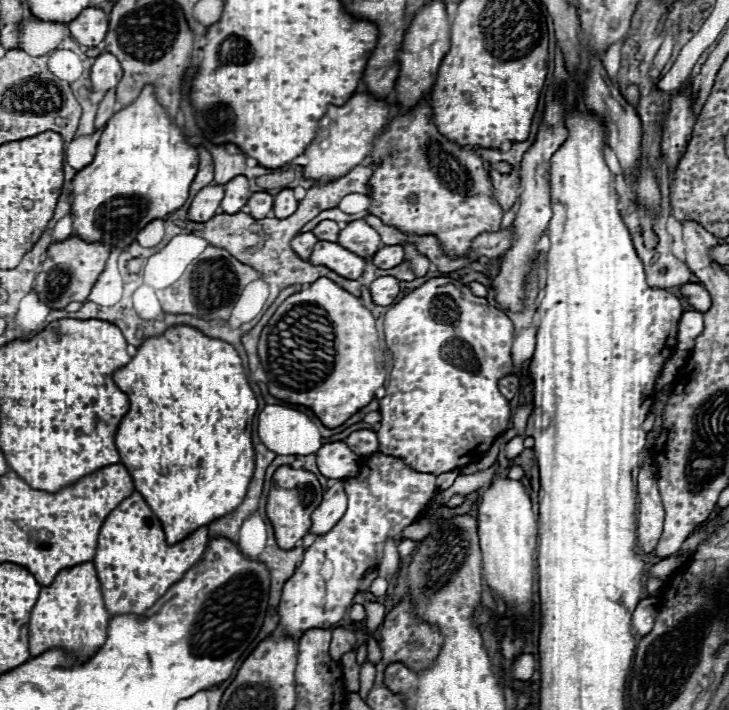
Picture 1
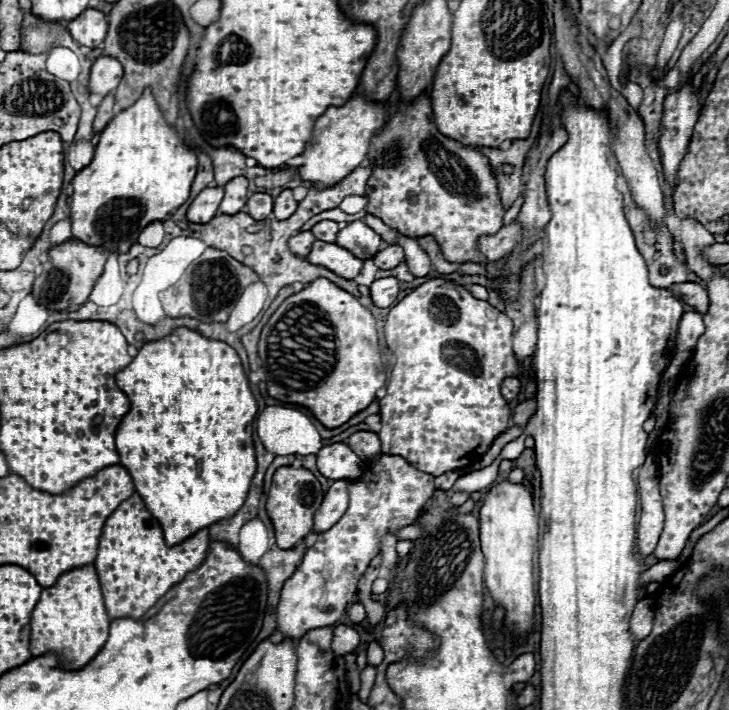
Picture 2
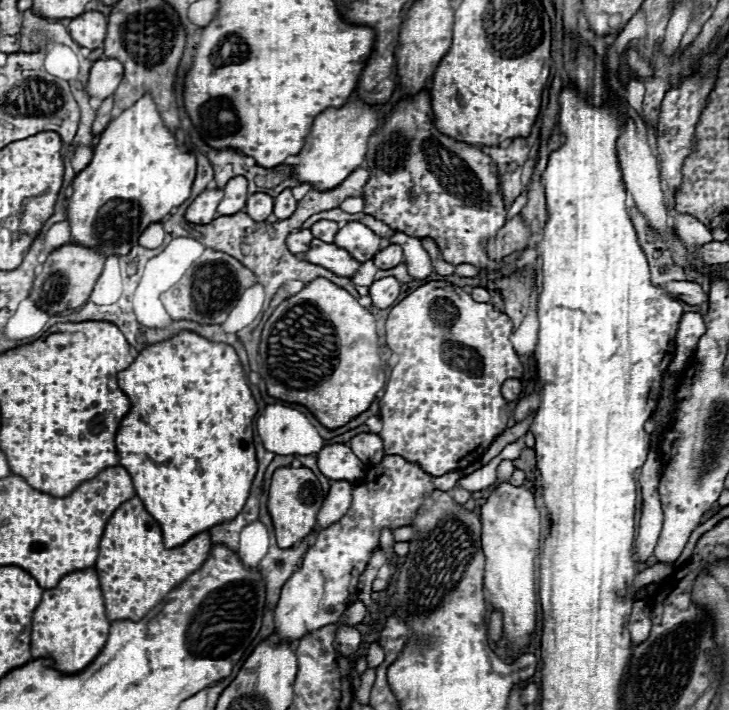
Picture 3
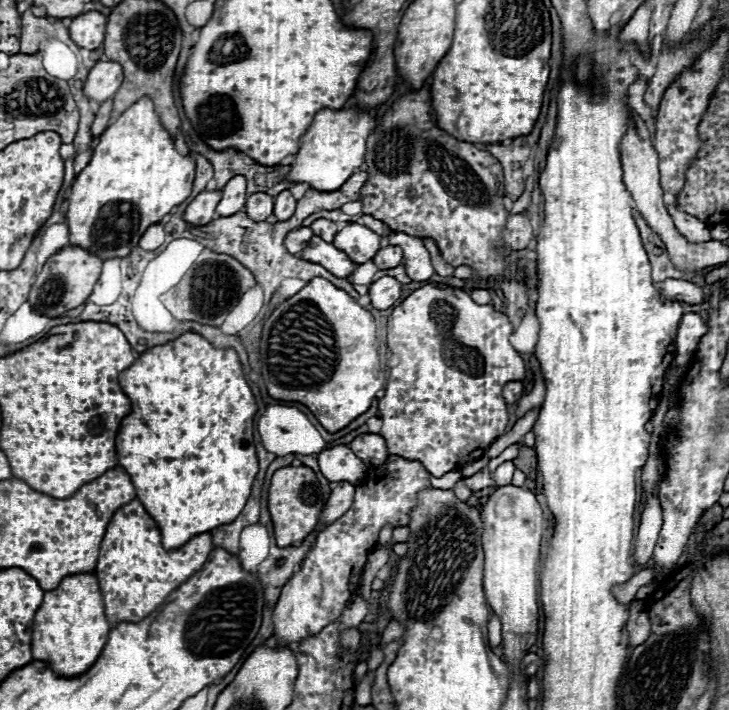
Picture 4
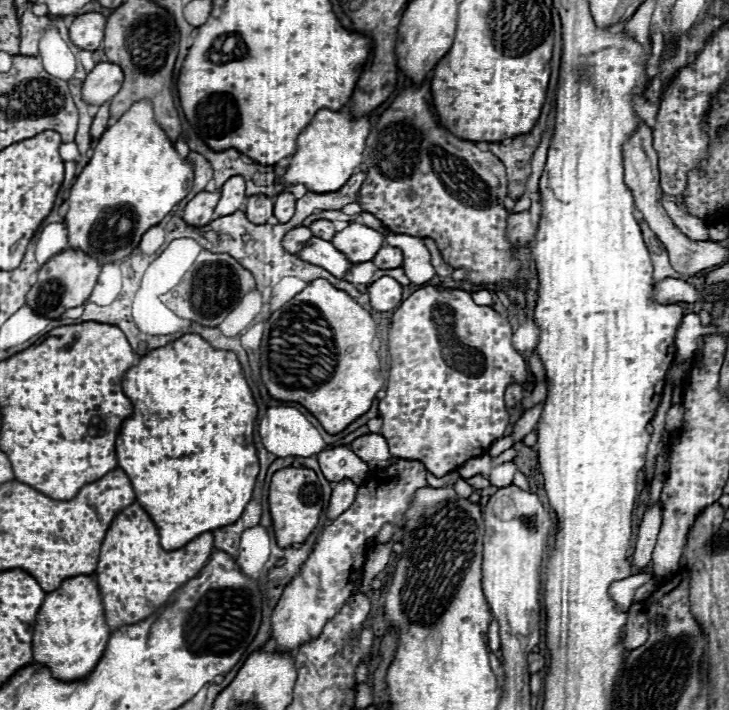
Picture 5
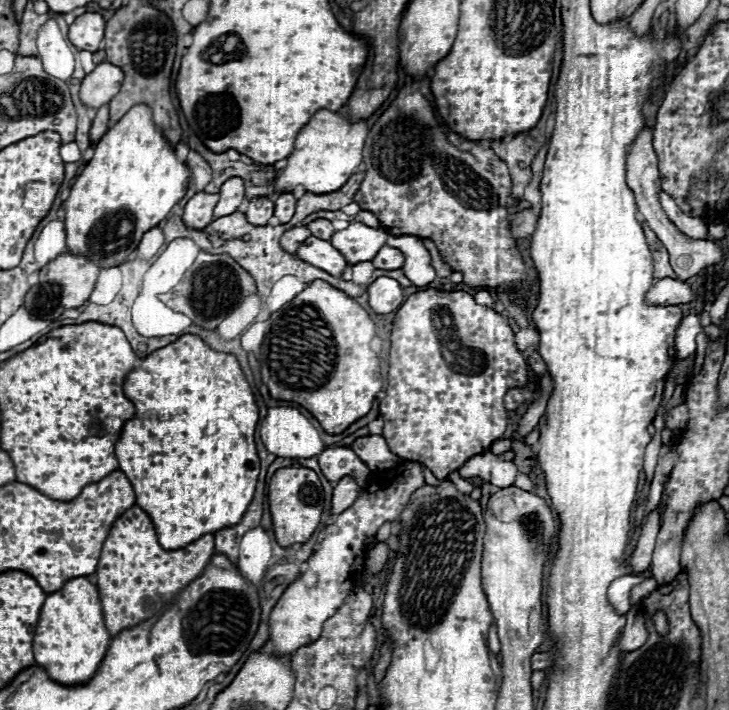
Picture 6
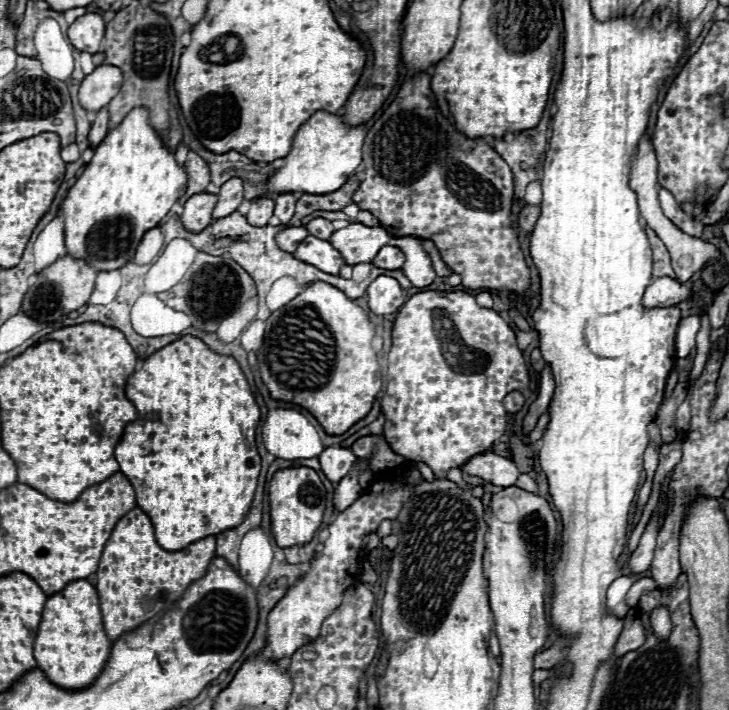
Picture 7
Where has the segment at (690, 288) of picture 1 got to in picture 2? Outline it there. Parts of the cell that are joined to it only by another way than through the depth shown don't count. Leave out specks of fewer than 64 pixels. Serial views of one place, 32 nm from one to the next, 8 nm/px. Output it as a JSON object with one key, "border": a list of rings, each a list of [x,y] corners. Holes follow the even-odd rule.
{"border":[[[682,282],[682,284],[672,284],[668,286],[668,290],[676,296],[680,296],[680,300],[684,300],[686,304],[694,306],[700,314],[706,314],[708,312],[708,306],[710,306],[710,300],[708,300],[708,292],[696,284],[696,282]]]}

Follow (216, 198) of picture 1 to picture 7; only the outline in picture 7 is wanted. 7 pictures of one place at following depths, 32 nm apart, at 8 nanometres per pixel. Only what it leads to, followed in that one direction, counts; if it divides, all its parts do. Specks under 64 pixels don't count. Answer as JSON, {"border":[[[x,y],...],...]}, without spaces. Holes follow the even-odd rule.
{"border":[[[194,194],[186,204],[182,212],[182,224],[188,232],[202,232],[206,226],[212,224],[212,208],[216,206],[214,194]]]}

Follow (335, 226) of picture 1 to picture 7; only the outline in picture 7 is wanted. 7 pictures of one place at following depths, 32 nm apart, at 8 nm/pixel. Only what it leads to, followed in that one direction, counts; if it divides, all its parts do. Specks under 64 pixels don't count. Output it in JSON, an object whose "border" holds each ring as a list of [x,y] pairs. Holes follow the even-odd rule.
{"border":[[[314,218],[306,224],[306,230],[312,234],[312,236],[320,236],[322,240],[328,240],[328,236],[332,236],[334,232],[334,226],[330,220],[326,218]]]}

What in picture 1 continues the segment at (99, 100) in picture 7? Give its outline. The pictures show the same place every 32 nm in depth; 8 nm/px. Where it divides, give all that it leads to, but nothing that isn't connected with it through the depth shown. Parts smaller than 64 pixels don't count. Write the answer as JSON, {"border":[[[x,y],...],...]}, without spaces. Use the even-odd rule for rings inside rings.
{"border":[[[100,54],[96,62],[92,64],[92,90],[94,92],[108,92],[110,88],[116,88],[122,76],[122,66],[112,54]]]}

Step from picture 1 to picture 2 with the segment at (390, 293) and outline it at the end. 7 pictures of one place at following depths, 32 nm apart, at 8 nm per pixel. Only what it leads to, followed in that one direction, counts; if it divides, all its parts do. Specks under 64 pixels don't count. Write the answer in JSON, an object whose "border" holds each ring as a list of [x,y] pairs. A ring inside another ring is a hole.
{"border":[[[392,276],[388,278],[380,278],[380,280],[374,280],[372,286],[370,286],[370,296],[372,296],[372,302],[374,306],[378,308],[388,308],[396,302],[398,298],[398,292],[400,292],[400,282]]]}

